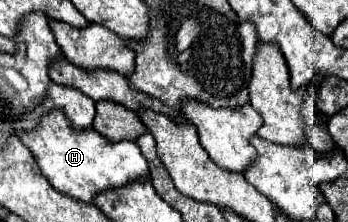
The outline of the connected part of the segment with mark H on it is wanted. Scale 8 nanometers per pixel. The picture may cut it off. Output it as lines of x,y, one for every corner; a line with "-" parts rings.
50,111
42,115
32,131
18,131
16,135
26,147
30,147
52,187
84,203
92,203
94,195
104,189
116,189
148,175
148,163
134,141
110,143
92,127
76,129
62,111

